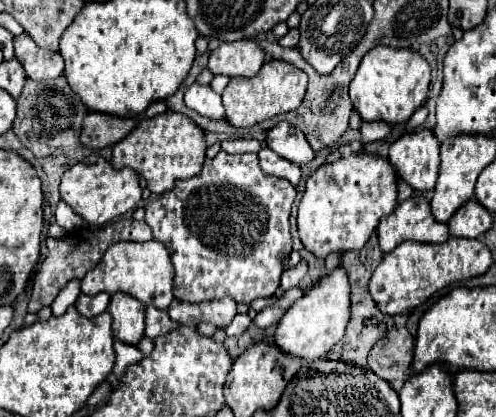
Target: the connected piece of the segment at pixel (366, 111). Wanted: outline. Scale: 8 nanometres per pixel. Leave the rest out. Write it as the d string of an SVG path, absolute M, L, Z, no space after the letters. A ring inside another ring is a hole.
M374 47L370 49L350 81L350 101L360 113L362 121L386 121L406 123L416 109L426 103L426 91L430 85L430 65L426 59L410 49Z

